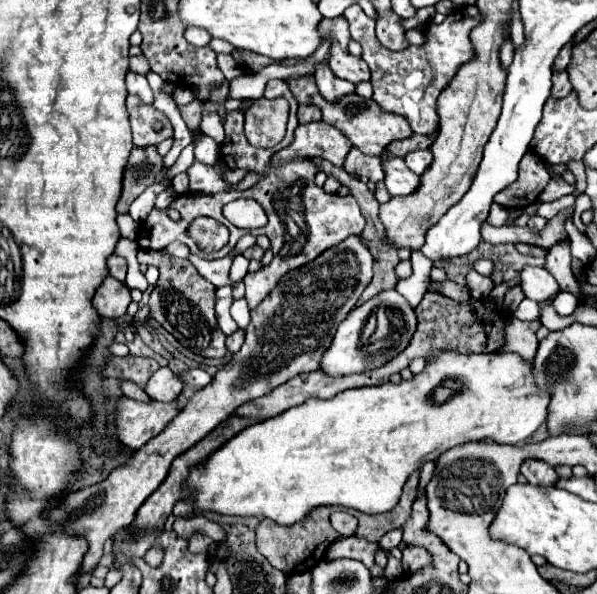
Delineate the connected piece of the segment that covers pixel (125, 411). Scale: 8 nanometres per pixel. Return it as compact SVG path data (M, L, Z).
M121 398L117 404L119 440L137 450L157 436L177 414L177 402L163 404L153 400L151 404L143 404L131 398Z

